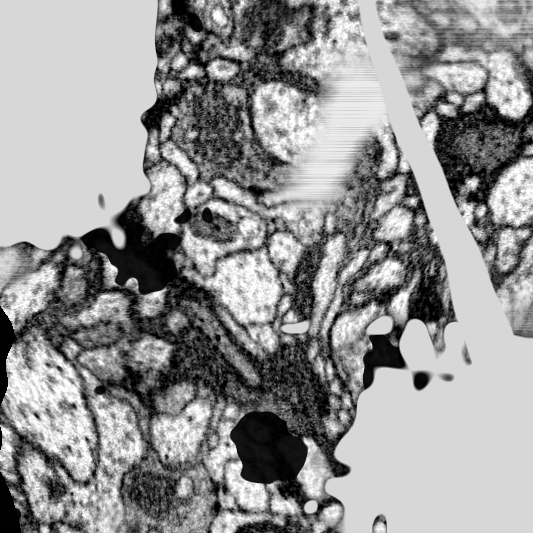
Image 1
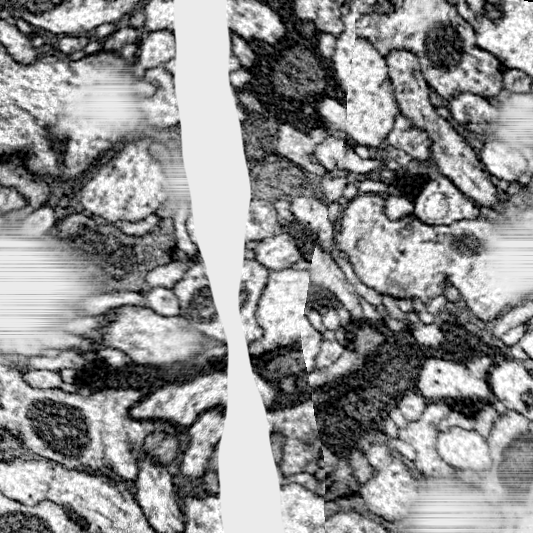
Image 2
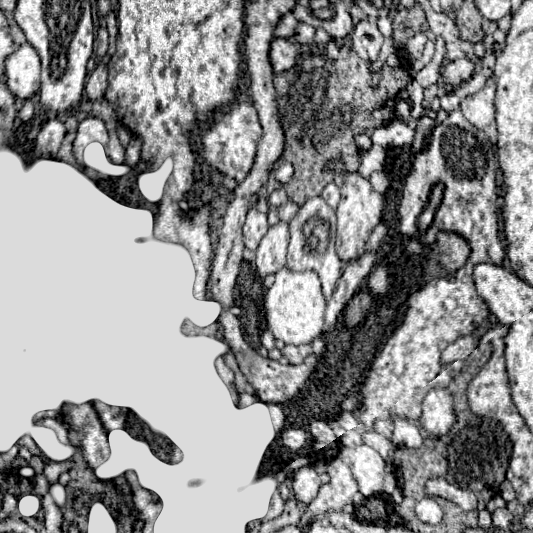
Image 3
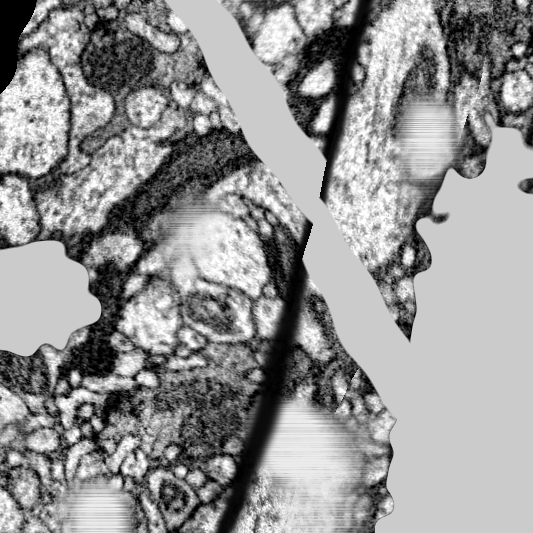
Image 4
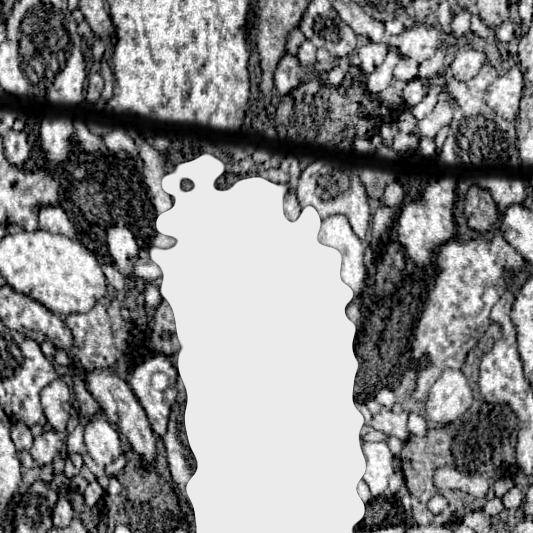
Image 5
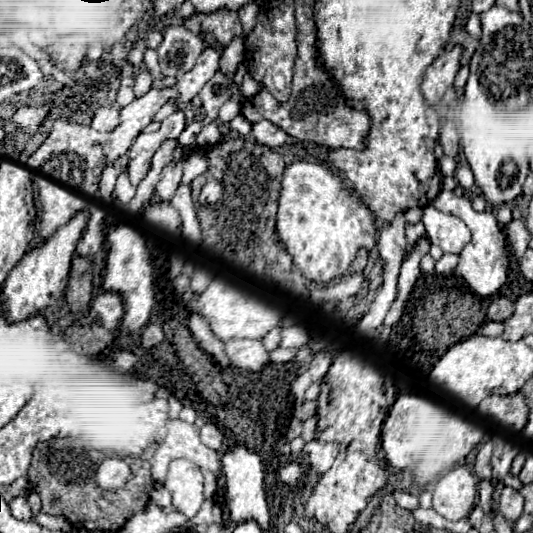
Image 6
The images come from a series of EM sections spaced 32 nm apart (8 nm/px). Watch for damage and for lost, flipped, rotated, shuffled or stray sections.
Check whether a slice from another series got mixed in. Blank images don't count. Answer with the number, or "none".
none

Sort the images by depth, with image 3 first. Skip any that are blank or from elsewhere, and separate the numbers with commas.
3, 4, 5, 2, 1, 6

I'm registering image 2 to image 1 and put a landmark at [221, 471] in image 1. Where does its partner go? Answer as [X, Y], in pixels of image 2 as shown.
[441, 463]

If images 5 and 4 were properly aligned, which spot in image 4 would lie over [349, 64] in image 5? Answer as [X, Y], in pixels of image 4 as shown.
[157, 457]

